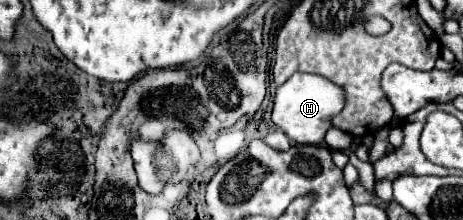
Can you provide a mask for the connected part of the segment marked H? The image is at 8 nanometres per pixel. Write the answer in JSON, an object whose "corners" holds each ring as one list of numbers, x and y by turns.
{"corners":[[297,72,277,88,273,98,271,120,295,144,323,144,323,136,331,128,331,118,339,114,341,108,343,108,343,90,339,86,331,84,323,76]]}

